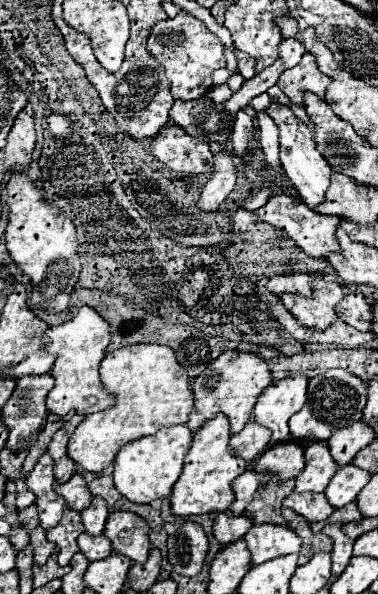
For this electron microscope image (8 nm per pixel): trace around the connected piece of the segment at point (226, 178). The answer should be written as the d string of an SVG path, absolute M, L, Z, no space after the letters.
M218 150L214 154L214 166L218 168L218 172L212 174L210 182L204 186L198 202L198 206L204 212L218 210L218 206L228 198L228 194L236 184L236 168L234 168L232 156L226 150Z

